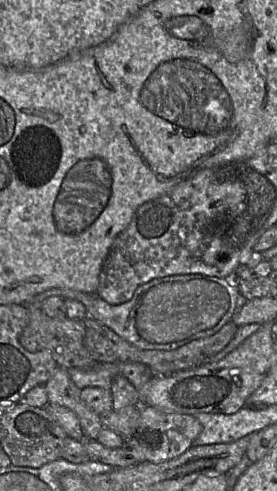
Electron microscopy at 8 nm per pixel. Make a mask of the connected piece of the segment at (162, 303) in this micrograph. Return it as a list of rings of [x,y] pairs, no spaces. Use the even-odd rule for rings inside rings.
[[[203,274],[170,275],[153,279],[136,288],[132,298],[120,305],[110,305],[97,294],[86,294],[70,290],[70,299],[81,302],[87,317],[99,321],[123,340],[139,350],[173,351],[197,339],[210,337],[231,321],[236,312],[239,295],[234,280]]]

